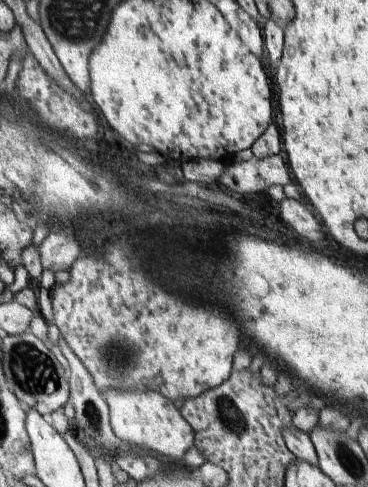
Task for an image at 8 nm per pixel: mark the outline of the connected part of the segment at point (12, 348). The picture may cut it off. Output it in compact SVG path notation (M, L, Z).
M31 331L18 335L5 335L4 337L4 370L8 376L8 386L24 398L29 408L36 408L38 412L52 414L68 402L68 378L62 364L56 356L44 346L44 341L38 339Z

